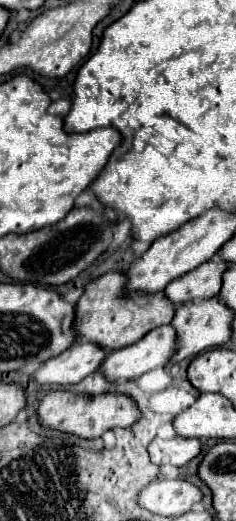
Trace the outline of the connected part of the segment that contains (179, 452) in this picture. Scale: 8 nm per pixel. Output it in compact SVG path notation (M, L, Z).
M176 436L172 440L154 438L152 444L148 446L148 452L156 466L164 466L164 464L184 466L202 452L202 446L204 442L198 438L182 438L182 436Z

